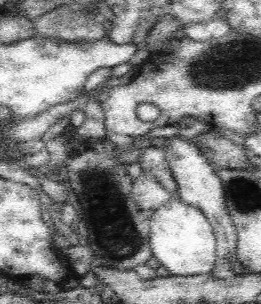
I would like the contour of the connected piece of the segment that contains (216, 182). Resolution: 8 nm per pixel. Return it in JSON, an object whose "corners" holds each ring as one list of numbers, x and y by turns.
{"corners":[[175,135,171,137,171,141,167,143,167,147,163,149,165,151,165,157,167,157,167,163,171,167,171,173,175,177,175,183,179,187,179,199,189,205,189,207,197,207,205,213,205,219,209,221,209,225,213,225,213,233,215,233,215,239,217,239,217,267,211,271,213,275,217,275,219,279,229,279,233,275,237,275,233,269,231,269,231,261,237,257,235,255,235,249,237,249,237,243,239,243,239,237,237,237,237,231,235,231,235,225,231,223,229,215,227,215,227,209,225,209,225,189,223,189,223,183,217,175,217,167,213,163,209,163,199,147,193,143,193,139,185,139,183,135]]}

